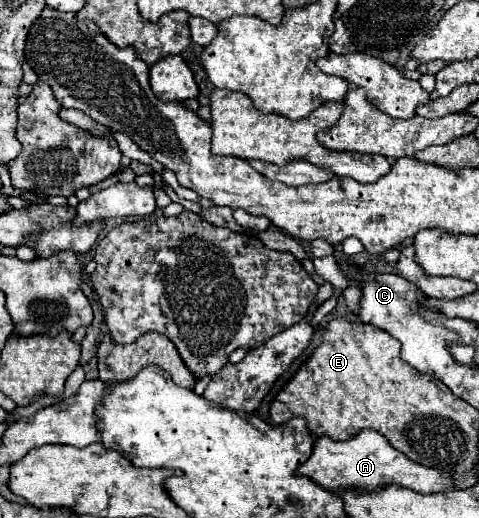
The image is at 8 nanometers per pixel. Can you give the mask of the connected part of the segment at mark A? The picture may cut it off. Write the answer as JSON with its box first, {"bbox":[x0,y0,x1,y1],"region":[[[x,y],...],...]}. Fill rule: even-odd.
{"bbox":[298,430,452,494],"region":[[[374,430],[360,432],[358,436],[354,436],[346,442],[330,440],[326,436],[314,438],[312,456],[298,468],[298,472],[302,472],[304,476],[308,476],[310,480],[314,480],[316,484],[320,484],[324,490],[330,490],[330,492],[336,492],[342,488],[352,488],[352,486],[374,490],[384,484],[406,486],[406,488],[412,488],[422,494],[452,490],[452,476],[448,472],[440,472],[436,468],[426,468],[422,464],[408,460],[406,456],[402,456],[402,452],[392,448],[392,444],[386,440],[386,436],[382,436],[380,432],[374,432]]]}

